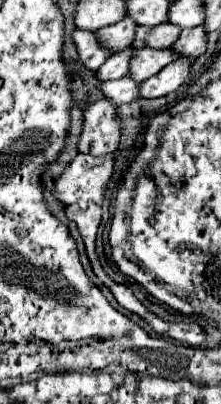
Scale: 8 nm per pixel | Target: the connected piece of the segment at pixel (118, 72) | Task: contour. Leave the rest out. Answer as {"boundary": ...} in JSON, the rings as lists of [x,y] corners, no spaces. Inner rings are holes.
{"boundary":[[[130,47],[130,49],[122,51],[122,53],[110,55],[110,59],[106,59],[106,63],[96,71],[98,81],[110,81],[110,79],[122,79],[122,77],[126,77],[132,53],[134,53],[134,49]]]}

